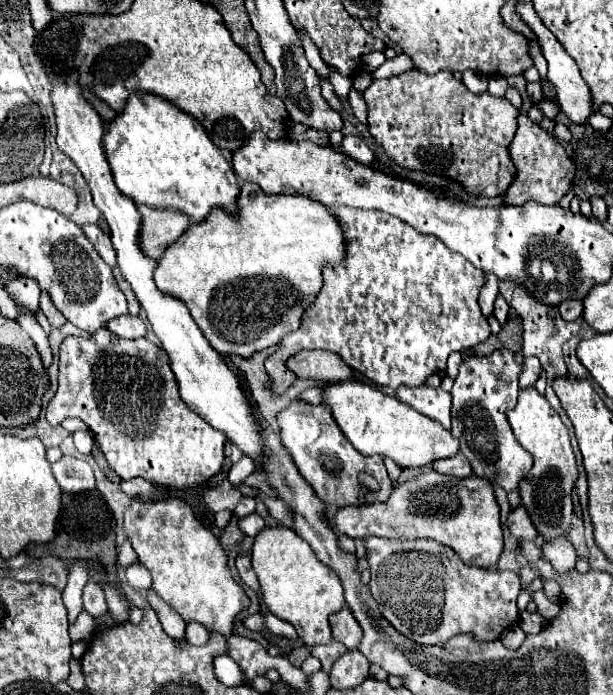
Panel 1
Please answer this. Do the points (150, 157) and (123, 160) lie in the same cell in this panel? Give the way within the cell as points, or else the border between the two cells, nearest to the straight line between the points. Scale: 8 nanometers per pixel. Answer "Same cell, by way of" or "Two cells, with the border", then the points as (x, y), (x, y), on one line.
Same cell, by way of (136, 154)

